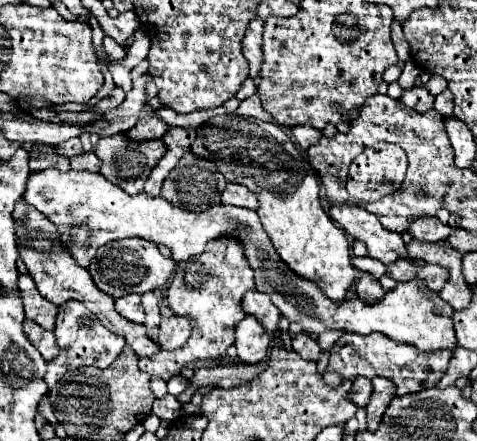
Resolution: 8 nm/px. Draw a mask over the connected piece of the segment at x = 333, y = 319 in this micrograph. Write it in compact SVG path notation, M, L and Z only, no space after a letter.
M57 168L31 172L27 188L23 192L23 200L33 204L53 224L61 226L63 238L73 236L73 246L69 246L69 252L85 268L89 266L99 246L119 238L139 236L149 242L167 246L173 252L175 260L189 260L201 254L209 240L227 236L243 246L247 262L255 272L257 292L267 294L271 302L279 308L279 312L291 324L301 324L307 334L323 334L331 330L357 334L381 332L391 340L415 344L419 350L457 348L453 330L453 308L445 304L441 296L429 290L423 282L419 282L417 278L399 282L377 302L363 302L357 294L341 302L333 302L325 296L317 282L295 274L281 260L269 236L265 234L255 210L217 204L205 212L189 212L179 206L171 206L163 196L149 196L145 192L129 196L125 194L125 190L105 180L101 174L75 170L61 172Z

